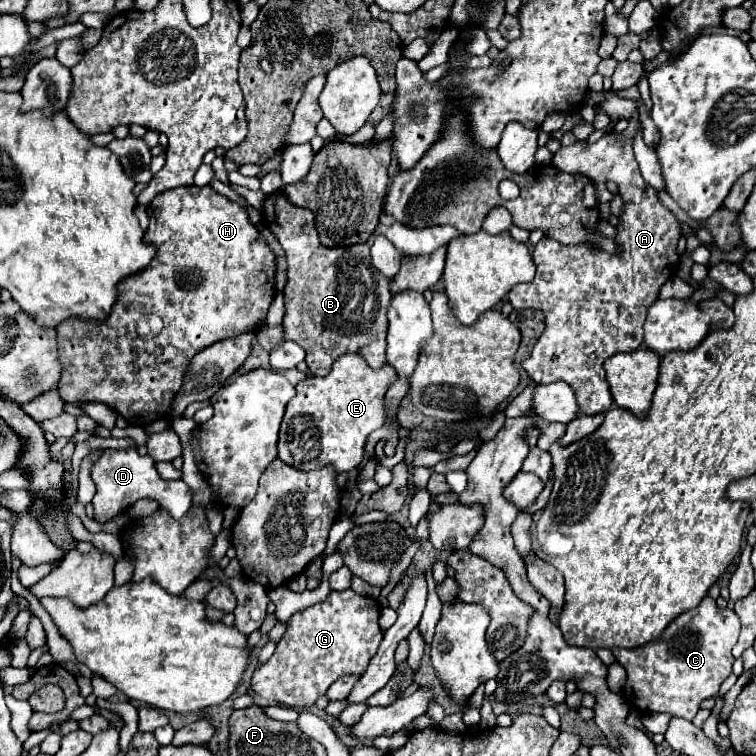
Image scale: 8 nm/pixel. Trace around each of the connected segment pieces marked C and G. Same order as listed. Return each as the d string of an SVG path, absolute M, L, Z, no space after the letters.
M704 597L698 607L678 615L664 633L636 649L614 647L616 661L626 669L628 683L622 691L626 703L636 711L670 713L692 721L700 703L716 697L720 685L732 673L732 645L738 641L740 621L732 609L720 609L712 597Z
M352 589L332 591L324 603L312 605L290 617L284 637L278 641L274 655L260 665L250 683L250 691L296 709L310 709L318 697L342 675L364 673L366 665L378 651L382 629L378 625L380 605Z

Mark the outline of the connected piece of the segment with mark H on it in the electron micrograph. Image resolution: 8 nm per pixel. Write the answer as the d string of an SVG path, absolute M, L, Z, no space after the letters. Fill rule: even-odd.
M186 185L156 195L148 205L148 215L150 225L144 233L144 241L156 247L156 255L148 267L118 285L118 299L108 317L102 321L70 317L56 327L62 363L60 397L72 405L102 401L118 411L128 425L138 427L168 417L170 405L182 387L186 367L200 349L238 333L254 331L254 327L258 329L258 323L266 319L266 311L274 299L274 253L248 221L248 213L242 205L216 193L210 185ZM144 315L158 315L164 323L154 339L144 339L136 333L136 323Z

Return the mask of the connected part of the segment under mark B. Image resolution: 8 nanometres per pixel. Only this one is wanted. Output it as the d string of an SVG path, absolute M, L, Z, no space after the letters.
M282 191L266 195L262 205L262 219L282 245L288 263L288 281L284 287L286 311L282 321L284 339L298 343L306 351L308 371L318 377L328 375L334 359L344 353L360 353L374 369L382 367L386 363L386 311L390 307L392 295L390 281L386 281L386 277L382 277L382 273L378 273L378 269L374 269L370 261L368 245L356 243L348 247L324 247L314 227L314 215L310 213L310 209L290 205L288 197Z

